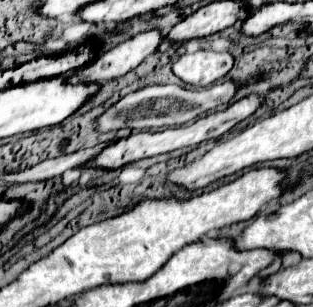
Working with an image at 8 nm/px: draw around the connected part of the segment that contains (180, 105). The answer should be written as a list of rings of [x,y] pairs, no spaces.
[[[233,82],[215,84],[213,88],[181,88],[181,86],[145,86],[145,90],[135,90],[127,96],[123,96],[119,102],[109,106],[95,122],[97,130],[103,132],[117,132],[121,128],[135,128],[135,130],[149,130],[149,128],[163,128],[163,126],[181,126],[187,124],[209,110],[215,110],[219,106],[225,106],[231,102],[235,94]]]

